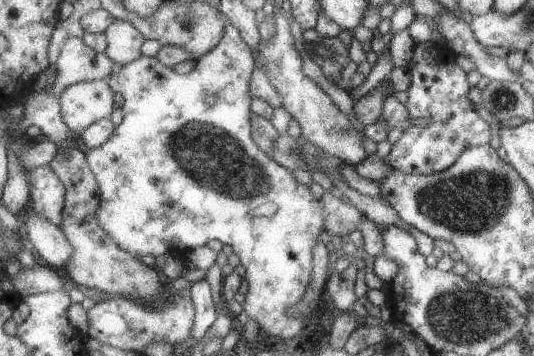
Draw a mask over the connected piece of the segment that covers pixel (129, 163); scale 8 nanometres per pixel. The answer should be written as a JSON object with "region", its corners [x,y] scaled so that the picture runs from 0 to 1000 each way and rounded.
{"region":[[[429,56],[427,96],[421,98],[421,110],[395,149],[378,160],[365,194],[352,208],[331,205],[328,194],[309,183],[296,160],[268,157],[253,177],[236,185],[219,180],[217,205],[200,225],[208,244],[236,278],[232,301],[236,331],[197,407],[182,413],[182,419],[167,419],[163,435],[170,469],[191,520],[195,567],[189,570],[184,601],[189,632],[197,649],[204,649],[208,660],[215,663],[219,683],[225,683],[234,705],[247,705],[249,716],[257,716],[257,722],[279,713],[301,722],[316,713],[330,716],[346,699],[356,699],[360,711],[371,694],[388,691],[395,671],[408,671],[418,685],[433,688],[449,722],[453,744],[461,750],[459,781],[466,795],[466,820],[457,840],[461,879],[493,919],[491,924],[500,941],[513,941],[534,955],[560,947],[573,919],[567,899],[549,890],[541,879],[541,868],[560,857],[564,840],[571,840],[571,829],[577,826],[592,747],[590,694],[601,677],[597,671],[601,654],[614,652],[612,598],[609,598],[605,559],[590,553],[579,520],[556,508],[547,475],[526,463],[515,444],[493,424],[474,379],[472,295],[478,272],[472,256],[472,228],[481,185],[481,163],[472,132],[459,115],[451,79],[433,56]]]}

